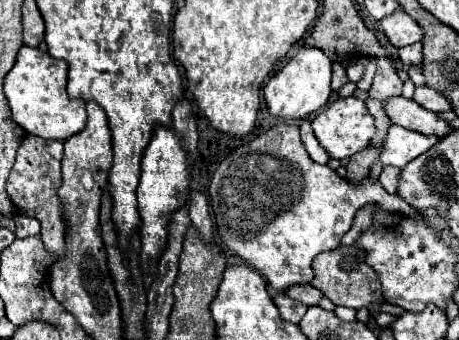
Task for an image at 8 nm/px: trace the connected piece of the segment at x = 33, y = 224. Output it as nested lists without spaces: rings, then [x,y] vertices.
[[[17,214],[15,216],[15,234],[17,234],[17,238],[27,238],[27,236],[35,236],[35,234],[39,234],[39,230],[41,230],[41,224],[37,222],[37,218],[29,218],[29,216],[21,216],[21,214]]]

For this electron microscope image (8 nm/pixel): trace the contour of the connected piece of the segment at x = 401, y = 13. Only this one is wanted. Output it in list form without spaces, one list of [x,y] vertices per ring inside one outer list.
[[[397,8],[393,14],[385,16],[381,20],[381,26],[383,26],[383,32],[389,38],[389,42],[397,48],[415,44],[423,38],[423,30],[403,8]]]

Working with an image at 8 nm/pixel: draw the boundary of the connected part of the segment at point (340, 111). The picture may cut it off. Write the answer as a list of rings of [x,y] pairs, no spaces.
[[[355,96],[349,98],[339,98],[333,104],[329,104],[329,108],[321,108],[315,116],[313,116],[313,132],[315,138],[319,140],[319,144],[327,150],[327,154],[331,158],[343,160],[349,158],[361,150],[365,150],[375,134],[375,118],[369,114],[367,104]]]

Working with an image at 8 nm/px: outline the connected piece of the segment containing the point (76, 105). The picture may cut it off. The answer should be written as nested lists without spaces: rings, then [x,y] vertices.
[[[23,46],[19,50],[17,62],[5,78],[5,96],[9,100],[13,120],[29,134],[53,140],[67,140],[73,134],[81,132],[87,124],[85,102],[71,100],[67,96],[67,62],[57,60],[37,48]]]

